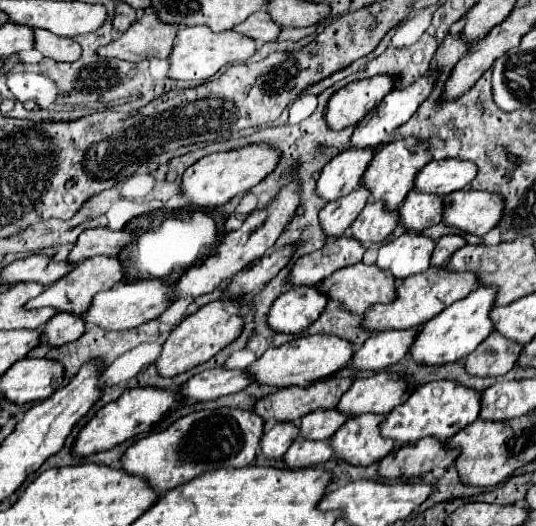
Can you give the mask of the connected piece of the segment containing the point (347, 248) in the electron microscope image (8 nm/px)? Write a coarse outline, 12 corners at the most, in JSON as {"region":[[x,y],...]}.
{"region":[[335,237],[291,269],[289,283],[315,285],[359,263],[367,247]]}

